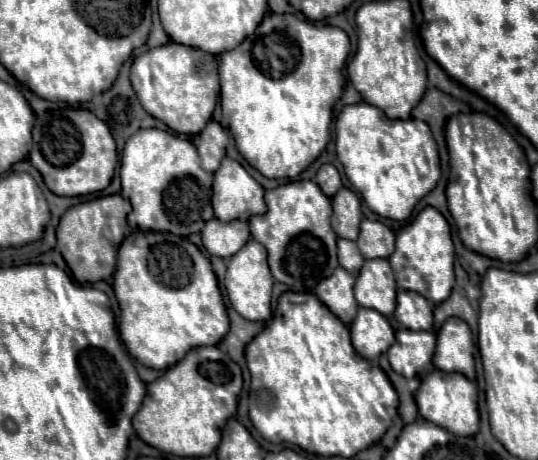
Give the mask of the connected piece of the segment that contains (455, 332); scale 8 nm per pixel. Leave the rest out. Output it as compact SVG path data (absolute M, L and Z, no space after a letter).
M448 318L438 330L434 364L442 372L460 372L474 380L474 338L468 324L460 318Z

